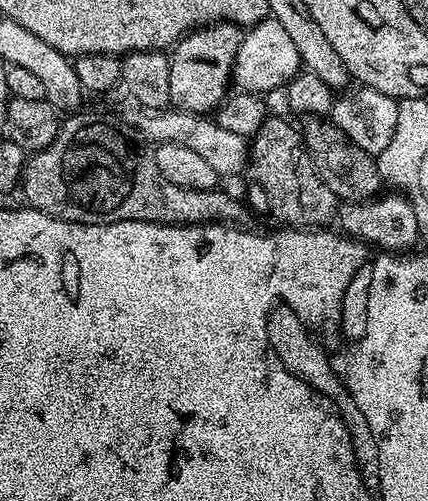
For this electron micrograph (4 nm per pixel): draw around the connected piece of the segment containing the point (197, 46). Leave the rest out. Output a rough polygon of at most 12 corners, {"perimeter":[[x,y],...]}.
{"perimeter":[[209,23],[169,55],[170,106],[201,116],[229,94],[244,32]]}

